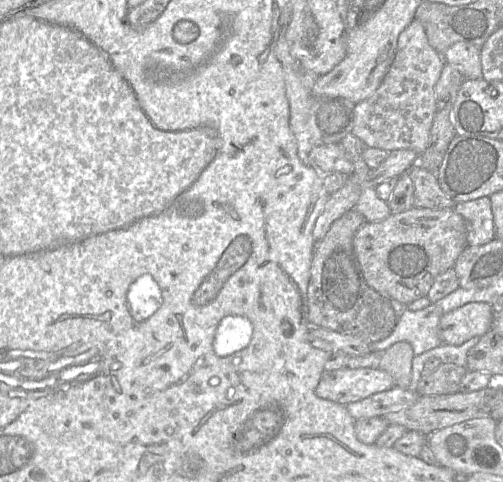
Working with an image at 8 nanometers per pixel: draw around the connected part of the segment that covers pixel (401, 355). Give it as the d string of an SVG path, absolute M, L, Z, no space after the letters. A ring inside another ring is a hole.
M398 342L384 351L378 369L392 376L395 387L410 389L414 356L413 348L409 343Z

